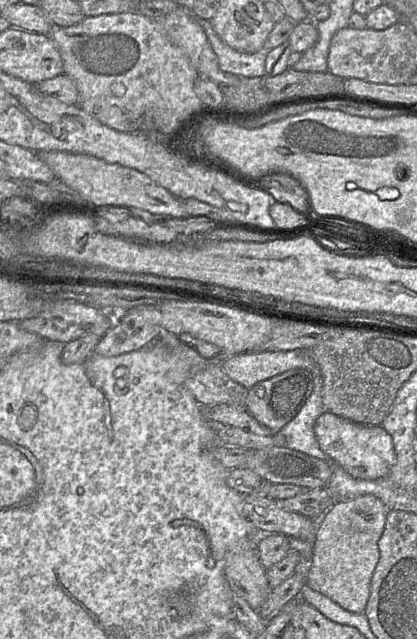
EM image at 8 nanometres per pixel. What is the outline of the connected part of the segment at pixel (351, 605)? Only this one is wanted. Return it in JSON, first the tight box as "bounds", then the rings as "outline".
{"bounds":[307,495,388,613],"outline":[[[362,495],[331,507],[322,516],[316,530],[307,584],[343,609],[353,613],[364,613],[370,594],[371,578],[379,560],[378,542],[384,531],[388,512],[383,502],[373,495]]]}

